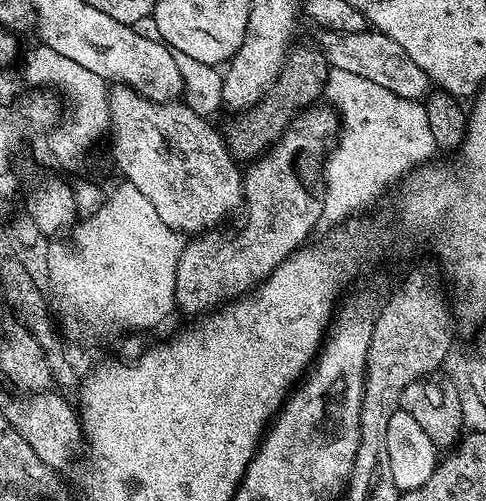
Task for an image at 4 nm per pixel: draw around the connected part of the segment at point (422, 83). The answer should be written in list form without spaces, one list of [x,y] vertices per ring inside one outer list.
[[[368,28],[361,34],[336,34],[332,30],[326,30],[319,36],[318,49],[326,56],[329,67],[354,72],[363,79],[372,80],[382,88],[389,89],[398,97],[420,100],[429,93],[430,83],[426,72],[422,72],[422,68],[418,68],[418,64],[406,56],[404,49],[390,40],[390,36]]]

